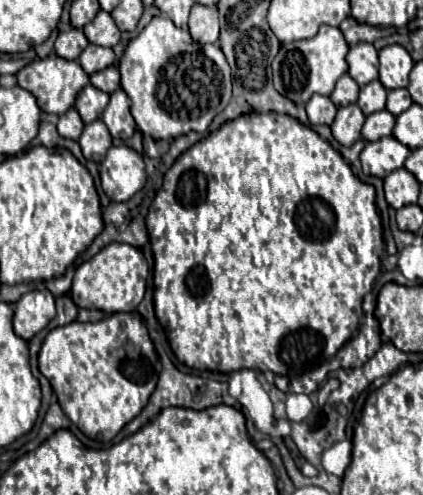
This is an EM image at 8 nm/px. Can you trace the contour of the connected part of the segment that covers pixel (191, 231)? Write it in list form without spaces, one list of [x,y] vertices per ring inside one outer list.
[[[247,113],[221,125],[221,129],[187,149],[173,167],[165,173],[163,185],[157,191],[149,213],[147,231],[153,249],[153,281],[155,281],[155,315],[167,333],[169,345],[173,341],[175,357],[187,367],[199,371],[233,373],[241,369],[273,371],[275,375],[295,377],[307,373],[327,359],[331,359],[357,331],[363,317],[363,299],[371,291],[379,271],[381,255],[385,253],[383,227],[375,207],[375,187],[359,181],[345,159],[313,129],[299,123],[295,117],[281,113]]]

